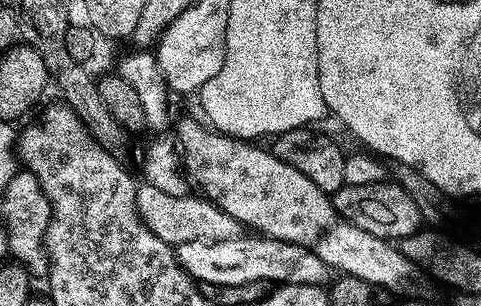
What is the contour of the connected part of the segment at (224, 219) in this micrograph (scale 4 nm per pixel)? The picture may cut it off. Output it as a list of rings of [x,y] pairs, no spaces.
[[[151,183],[138,186],[138,213],[152,231],[164,243],[177,247],[189,241],[228,241],[239,236],[240,224],[204,196],[185,197],[185,192],[170,193]]]

